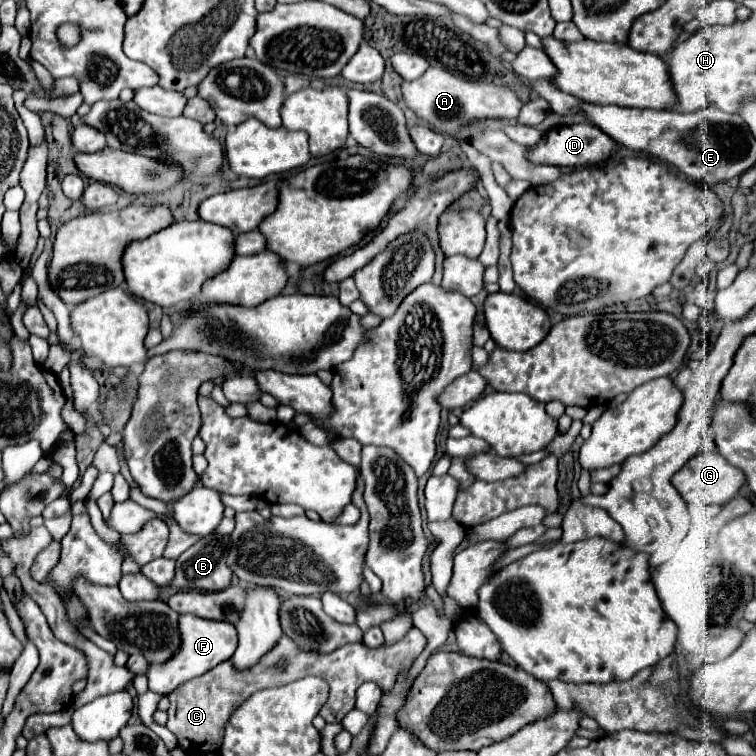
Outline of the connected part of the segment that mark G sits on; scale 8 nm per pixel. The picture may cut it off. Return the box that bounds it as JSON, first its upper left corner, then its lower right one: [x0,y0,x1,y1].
[670,451,744,505]

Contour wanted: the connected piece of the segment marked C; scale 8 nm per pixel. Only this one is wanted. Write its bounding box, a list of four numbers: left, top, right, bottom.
[166,627,428,755]

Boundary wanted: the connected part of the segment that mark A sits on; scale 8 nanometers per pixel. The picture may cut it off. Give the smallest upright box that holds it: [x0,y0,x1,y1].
[402,67,522,137]

